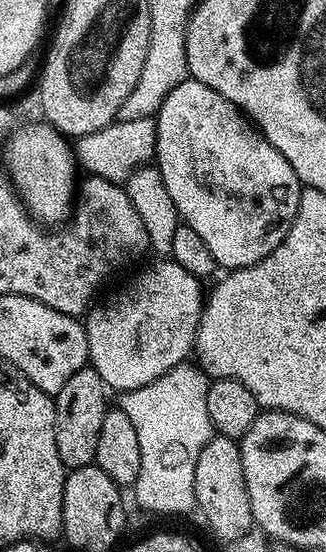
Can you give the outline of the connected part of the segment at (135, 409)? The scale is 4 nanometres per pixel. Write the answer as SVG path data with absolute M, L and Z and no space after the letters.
M183 363L169 369L160 379L139 389L128 389L121 394L120 407L132 422L136 440L140 442L140 475L132 486L132 493L142 509L150 513L163 513L166 517L178 517L181 513L195 512L196 509L196 459L212 436L208 419L206 392L211 378L207 377L197 364Z

